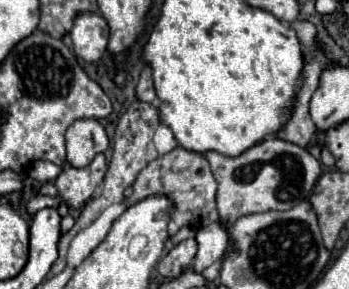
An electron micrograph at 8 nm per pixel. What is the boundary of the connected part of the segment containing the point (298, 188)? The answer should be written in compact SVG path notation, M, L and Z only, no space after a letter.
M267 138L237 158L225 158L217 152L205 152L205 158L217 180L217 210L221 224L227 230L241 216L269 210L291 210L301 200L309 198L321 174L319 162L305 148L281 142L279 138Z

